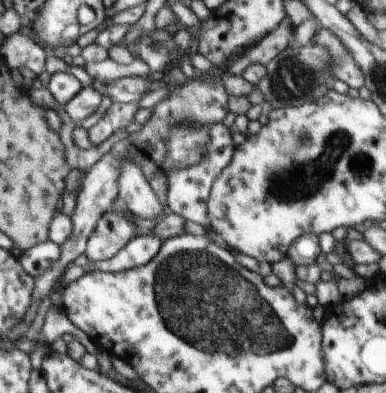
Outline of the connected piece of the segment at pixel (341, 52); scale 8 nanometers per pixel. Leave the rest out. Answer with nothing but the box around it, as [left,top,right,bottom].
[313,25,365,88]

